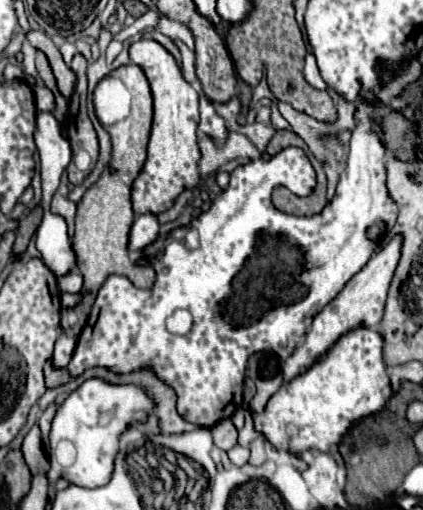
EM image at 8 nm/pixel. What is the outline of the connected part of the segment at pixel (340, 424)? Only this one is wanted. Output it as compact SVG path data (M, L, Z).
M359 326L343 334L327 352L323 358L319 358L309 370L303 374L295 376L293 380L285 382L267 402L267 408L263 414L254 412L250 406L244 405L245 412L253 412L255 428L269 438L269 442L275 448L281 450L291 450L295 454L301 454L303 450L317 448L321 452L327 452L331 446L339 444L345 432L363 416L379 412L385 408L387 400L391 398L391 384L389 376L385 372L385 362L383 362L383 336L371 328Z

